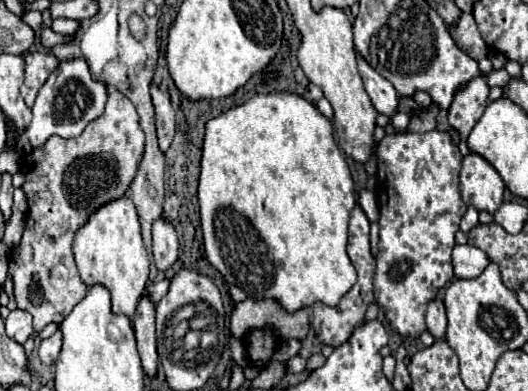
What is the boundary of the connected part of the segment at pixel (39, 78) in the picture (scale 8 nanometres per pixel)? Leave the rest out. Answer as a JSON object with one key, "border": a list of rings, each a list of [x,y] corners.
{"border":[[[34,51],[34,53],[24,53],[24,61],[26,61],[26,79],[20,87],[20,93],[26,101],[26,105],[32,107],[36,93],[46,83],[48,75],[54,71],[54,67],[58,67],[60,59],[54,57],[50,51]]]}

